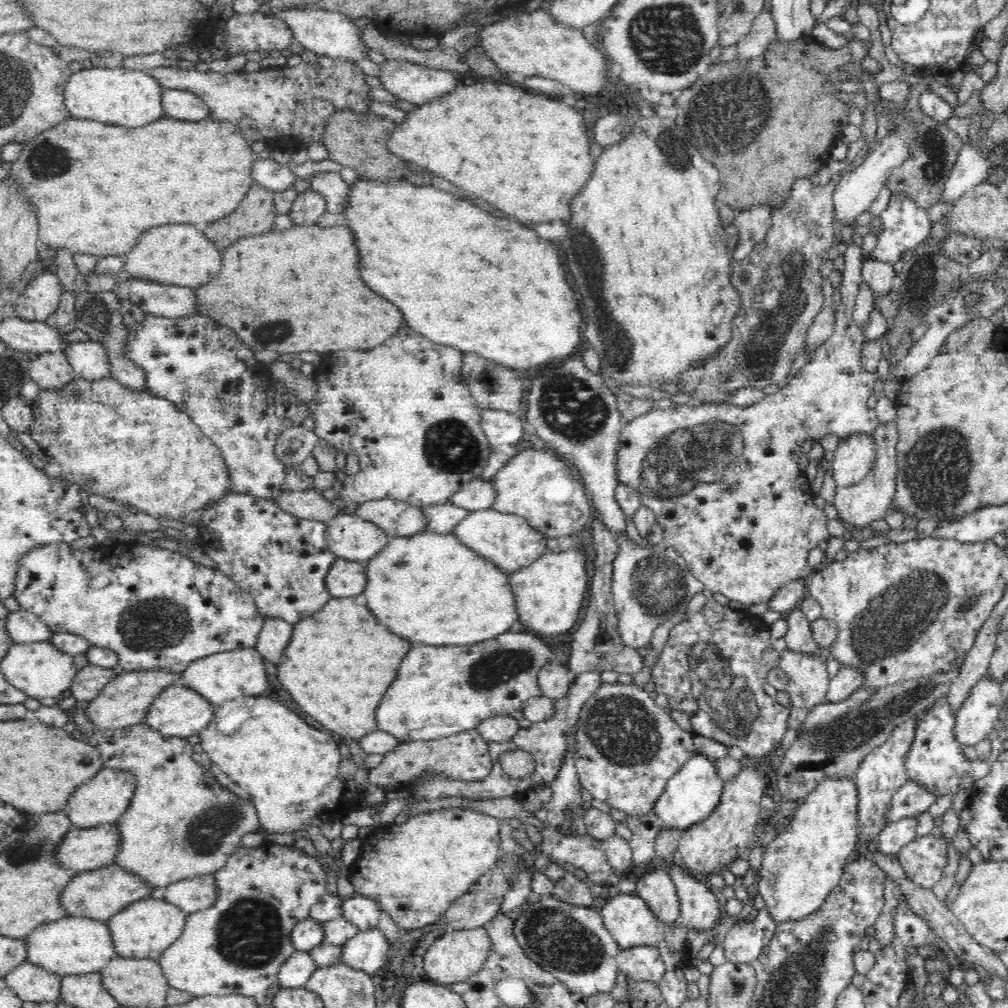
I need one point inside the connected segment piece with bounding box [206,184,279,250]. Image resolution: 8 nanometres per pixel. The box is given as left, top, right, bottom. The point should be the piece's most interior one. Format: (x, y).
(257, 214)

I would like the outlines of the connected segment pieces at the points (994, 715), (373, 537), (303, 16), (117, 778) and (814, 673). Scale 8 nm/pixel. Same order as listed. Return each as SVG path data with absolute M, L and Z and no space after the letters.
M986 674L978 680L967 702L956 713L953 735L960 748L975 747L989 738L988 734L992 734L992 728L1002 710L999 686L1000 684L994 682L993 678L990 680Z
M340 514L326 524L326 540L338 558L367 562L386 548L391 536L356 514Z
M286 10L278 12L276 17L280 17L288 23L290 29L294 31L294 38L300 42L305 49L312 50L318 56L328 56L333 59L340 59L346 62L360 62L360 60L370 59L370 47L362 39L362 30L355 26L353 19L345 14L330 12L326 10Z
M104 766L94 778L77 788L74 792L76 796L72 796L68 804L70 810L66 813L76 827L95 827L96 825L118 823L122 814L130 808L130 802L136 794L136 786L138 786L138 777L132 771Z
M788 650L781 654L779 665L788 675L786 691L790 697L790 708L810 712L825 702L829 672L821 659Z

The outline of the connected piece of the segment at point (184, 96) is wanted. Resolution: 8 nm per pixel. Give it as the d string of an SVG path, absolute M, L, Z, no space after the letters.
M164 89L162 105L165 115L178 121L199 122L210 115L206 102L188 90Z

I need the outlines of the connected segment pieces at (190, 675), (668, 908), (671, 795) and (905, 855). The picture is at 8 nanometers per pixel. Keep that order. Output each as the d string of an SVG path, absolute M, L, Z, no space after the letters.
M255 647L221 652L191 662L182 671L182 686L187 686L209 700L212 706L234 701L241 697L258 696L268 688L268 672L264 657Z
M658 863L653 870L636 877L638 896L646 901L654 916L664 925L680 918L680 895L665 866Z
M698 754L686 766L682 766L678 774L666 784L664 794L654 805L655 816L663 822L666 829L680 830L680 832L690 830L692 826L704 822L718 808L723 790L724 782L719 779L713 763L704 755Z
M946 836L916 837L898 853L905 877L922 888L932 889L948 864L950 842Z

